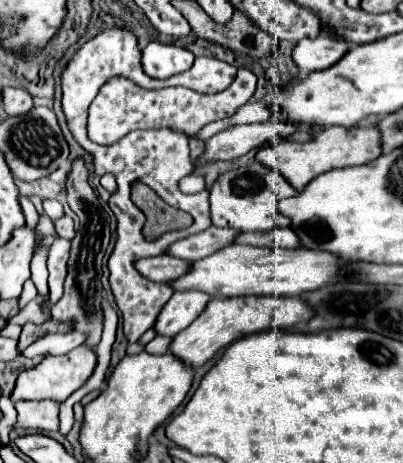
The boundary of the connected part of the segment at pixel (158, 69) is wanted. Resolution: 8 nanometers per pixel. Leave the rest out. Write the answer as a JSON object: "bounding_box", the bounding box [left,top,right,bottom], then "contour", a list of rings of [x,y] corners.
{"bounding_box":[142,42,194,78],"contour":[[[150,42],[142,50],[142,66],[150,78],[170,78],[174,74],[188,70],[192,62],[194,62],[192,52],[172,44]]]}

